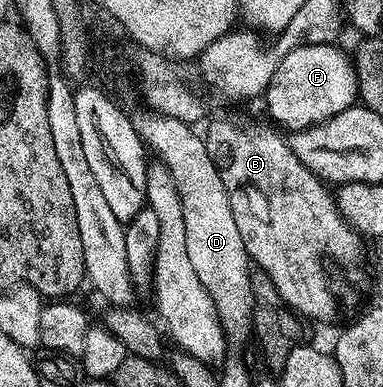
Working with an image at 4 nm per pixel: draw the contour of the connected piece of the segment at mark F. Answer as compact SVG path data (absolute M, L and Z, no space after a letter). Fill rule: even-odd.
M336 43L304 44L282 58L263 93L263 100L269 103L268 119L274 125L290 128L290 133L296 134L354 107L358 99L357 75L352 59L337 47Z

